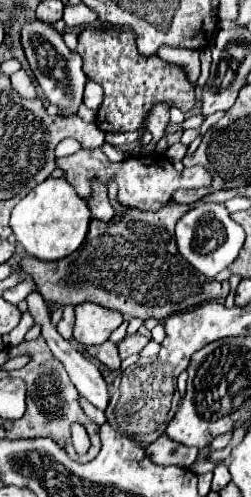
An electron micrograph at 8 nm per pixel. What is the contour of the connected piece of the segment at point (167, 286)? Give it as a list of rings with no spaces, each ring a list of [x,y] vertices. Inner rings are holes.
[[[168,203],[160,211],[138,211],[130,209],[126,215],[116,215],[110,223],[102,223],[98,219],[90,221],[90,231],[86,237],[86,243],[74,251],[70,257],[64,257],[62,261],[38,261],[34,257],[26,257],[20,261],[20,267],[24,273],[28,273],[34,281],[42,297],[54,305],[80,305],[84,301],[98,303],[106,309],[120,311],[122,315],[128,317],[140,317],[148,319],[154,317],[158,321],[166,319],[172,313],[196,307],[208,299],[216,299],[220,295],[228,295],[230,283],[218,283],[218,281],[208,281],[198,273],[176,249],[176,239],[174,239],[174,227],[182,213],[188,213],[194,205],[172,205]]]

